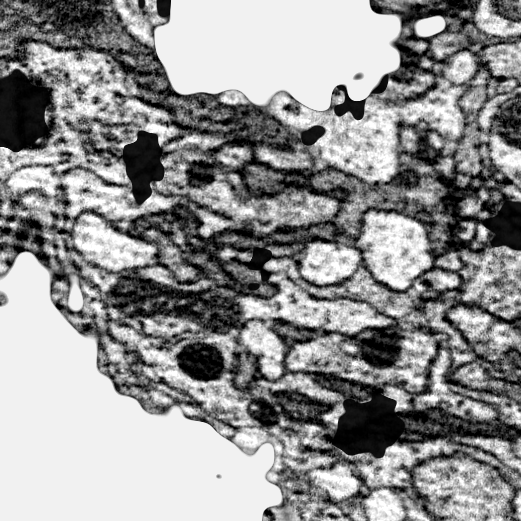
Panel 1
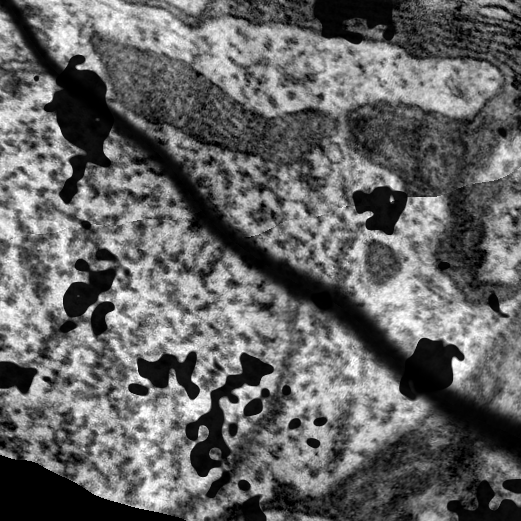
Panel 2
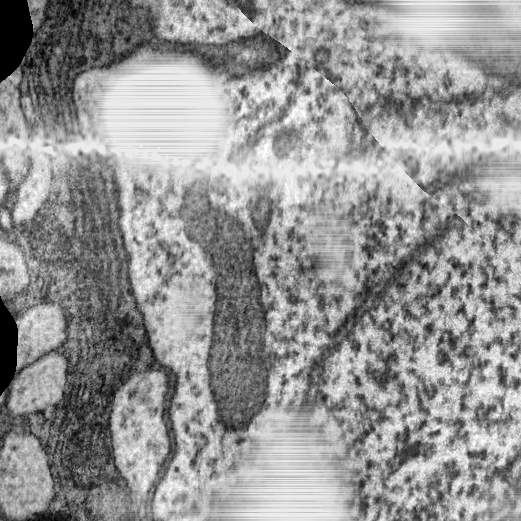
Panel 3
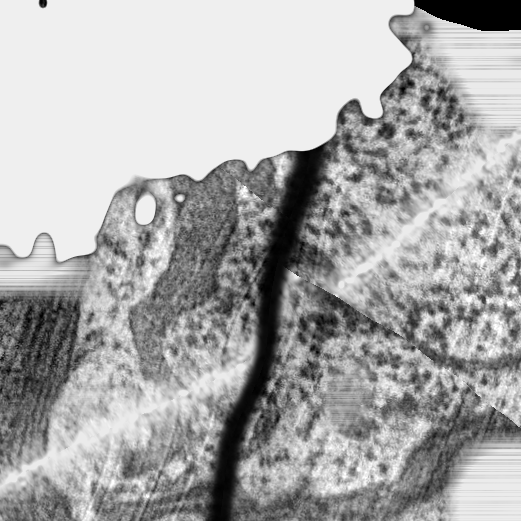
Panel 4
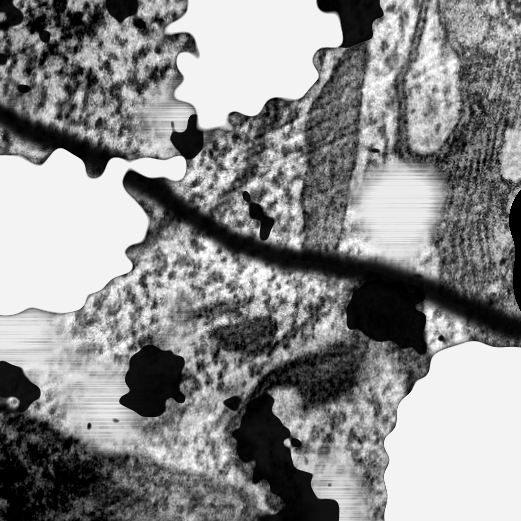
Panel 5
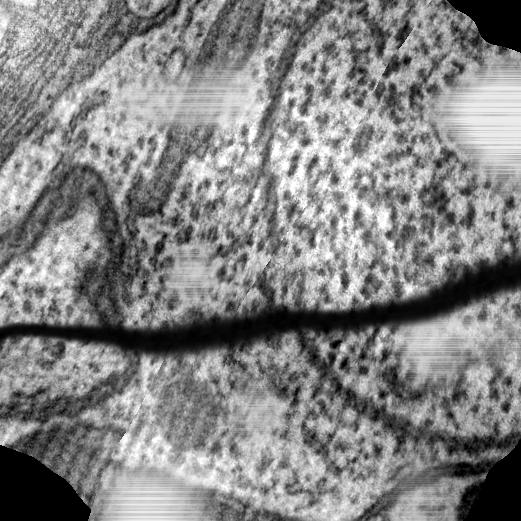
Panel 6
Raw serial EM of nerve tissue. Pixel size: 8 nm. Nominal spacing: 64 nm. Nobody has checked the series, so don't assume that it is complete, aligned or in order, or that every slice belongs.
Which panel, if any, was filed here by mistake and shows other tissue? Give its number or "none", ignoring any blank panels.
1

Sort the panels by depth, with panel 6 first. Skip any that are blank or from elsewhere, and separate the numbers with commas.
6, 5, 2, 3, 4

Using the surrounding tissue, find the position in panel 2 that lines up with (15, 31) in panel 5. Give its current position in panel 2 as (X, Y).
(10, 319)

